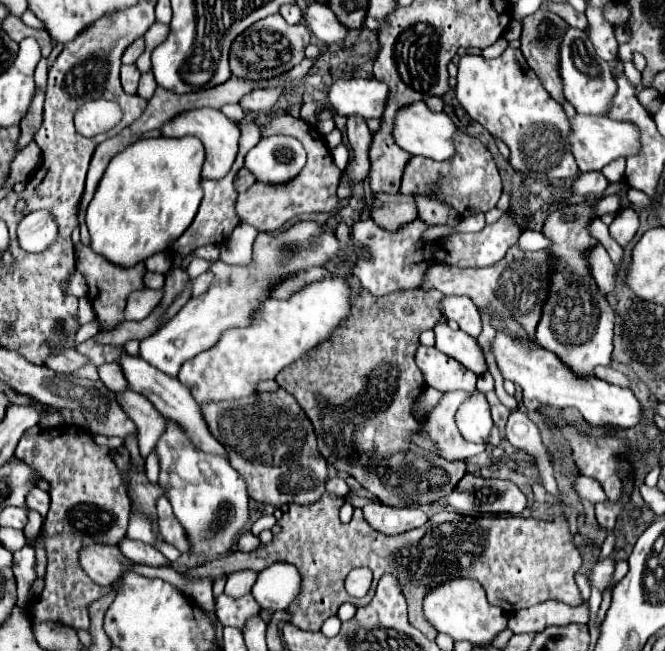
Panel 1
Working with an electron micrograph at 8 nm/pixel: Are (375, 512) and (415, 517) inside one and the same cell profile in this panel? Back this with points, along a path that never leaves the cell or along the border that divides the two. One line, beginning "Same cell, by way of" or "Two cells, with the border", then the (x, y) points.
Same cell, by way of (395, 512)

